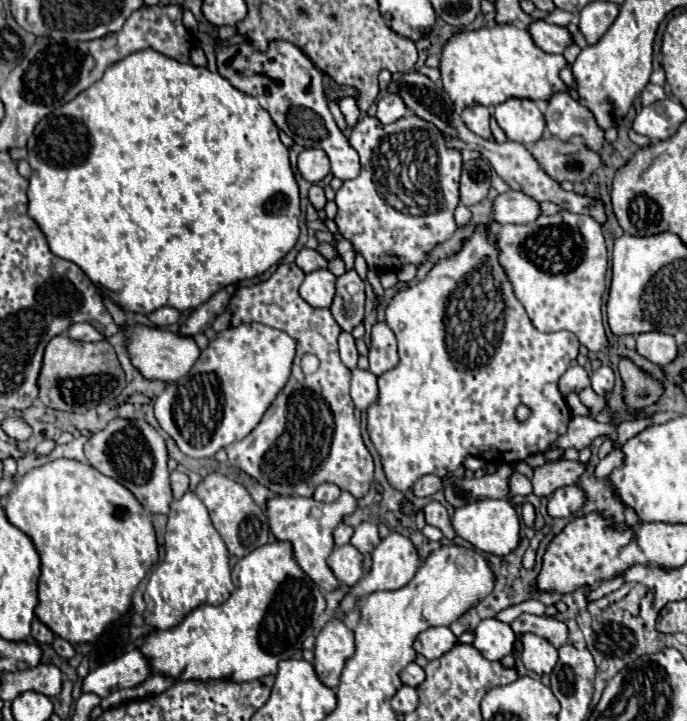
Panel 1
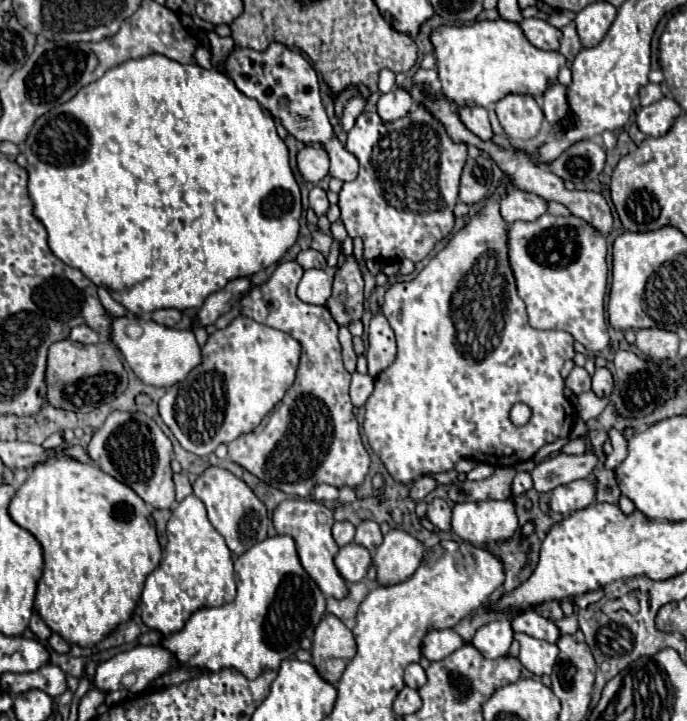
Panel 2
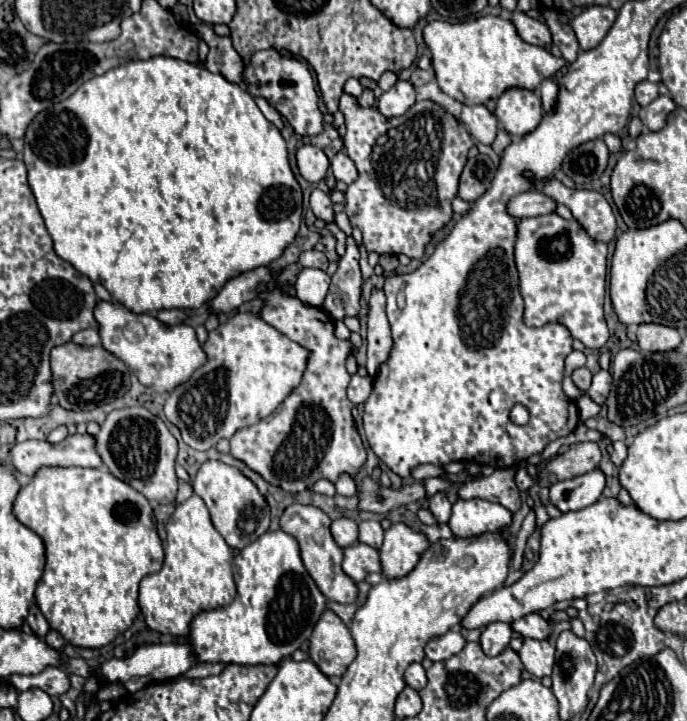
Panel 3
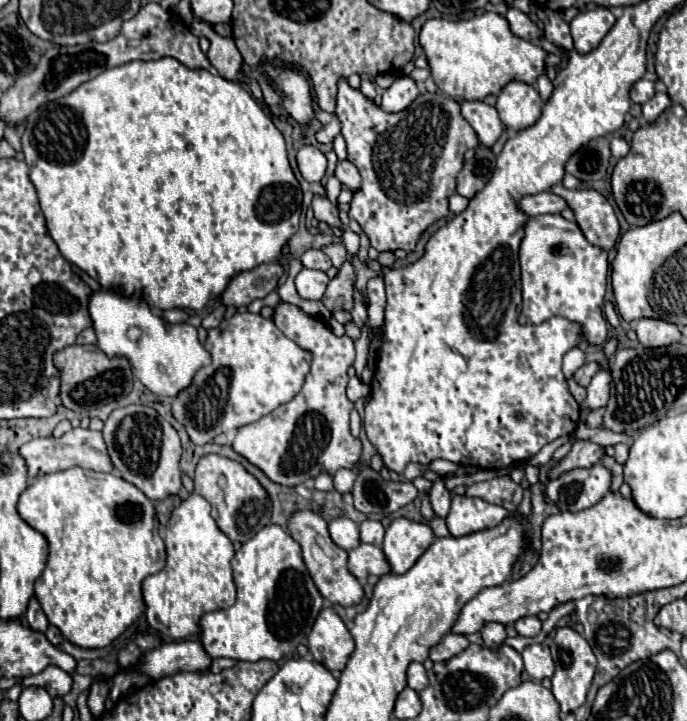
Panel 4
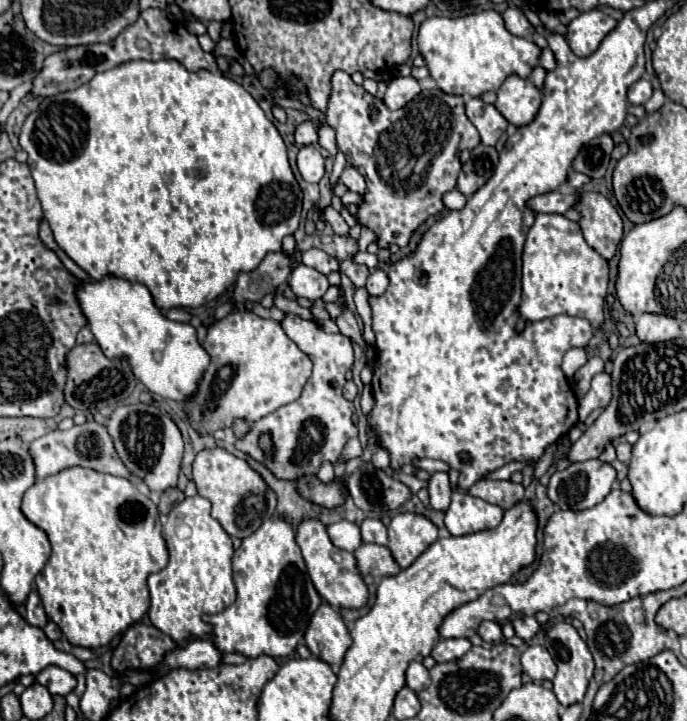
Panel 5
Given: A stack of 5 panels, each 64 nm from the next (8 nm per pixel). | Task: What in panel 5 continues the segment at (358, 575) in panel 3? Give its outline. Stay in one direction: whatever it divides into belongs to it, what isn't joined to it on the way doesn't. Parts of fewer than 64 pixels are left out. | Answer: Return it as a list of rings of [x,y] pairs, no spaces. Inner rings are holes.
[[[362,544],[356,552],[354,552],[356,560],[358,560],[358,568],[360,572],[372,574],[372,576],[394,576],[400,572],[400,566],[396,564],[392,552],[386,546],[378,546],[378,544]]]

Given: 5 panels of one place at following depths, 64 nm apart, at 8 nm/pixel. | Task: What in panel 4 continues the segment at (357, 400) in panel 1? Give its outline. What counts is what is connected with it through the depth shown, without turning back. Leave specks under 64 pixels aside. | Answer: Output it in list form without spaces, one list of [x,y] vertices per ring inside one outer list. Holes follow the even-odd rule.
[[[356,376],[350,378],[348,388],[346,388],[346,394],[348,394],[348,400],[350,400],[350,402],[356,402],[358,398],[366,398],[368,392],[370,392],[370,388],[368,388],[360,378],[356,378]]]

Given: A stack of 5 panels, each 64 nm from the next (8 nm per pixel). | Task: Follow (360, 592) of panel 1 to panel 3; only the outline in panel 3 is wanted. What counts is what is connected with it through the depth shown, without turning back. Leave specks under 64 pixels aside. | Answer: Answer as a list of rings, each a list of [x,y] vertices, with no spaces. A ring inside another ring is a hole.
[[[402,522],[392,524],[384,534],[384,544],[380,546],[384,576],[386,578],[406,576],[418,564],[422,552],[428,546],[430,542],[424,532],[416,532]]]

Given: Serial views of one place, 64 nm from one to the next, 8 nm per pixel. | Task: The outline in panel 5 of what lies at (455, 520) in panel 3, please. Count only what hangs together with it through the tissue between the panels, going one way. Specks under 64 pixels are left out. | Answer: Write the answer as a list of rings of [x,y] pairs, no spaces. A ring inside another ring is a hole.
[[[456,490],[452,494],[452,504],[446,510],[444,524],[452,536],[464,536],[470,532],[496,528],[502,522],[502,514],[504,510],[500,506]]]

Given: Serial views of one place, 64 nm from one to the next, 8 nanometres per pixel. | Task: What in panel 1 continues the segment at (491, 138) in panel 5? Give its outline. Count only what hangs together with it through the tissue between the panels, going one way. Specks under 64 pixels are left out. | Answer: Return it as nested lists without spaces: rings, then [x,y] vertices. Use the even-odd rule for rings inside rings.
[[[472,106],[472,108],[464,108],[462,112],[462,120],[464,124],[478,136],[482,138],[490,138],[490,126],[488,126],[488,120],[490,120],[490,112],[486,106]]]

